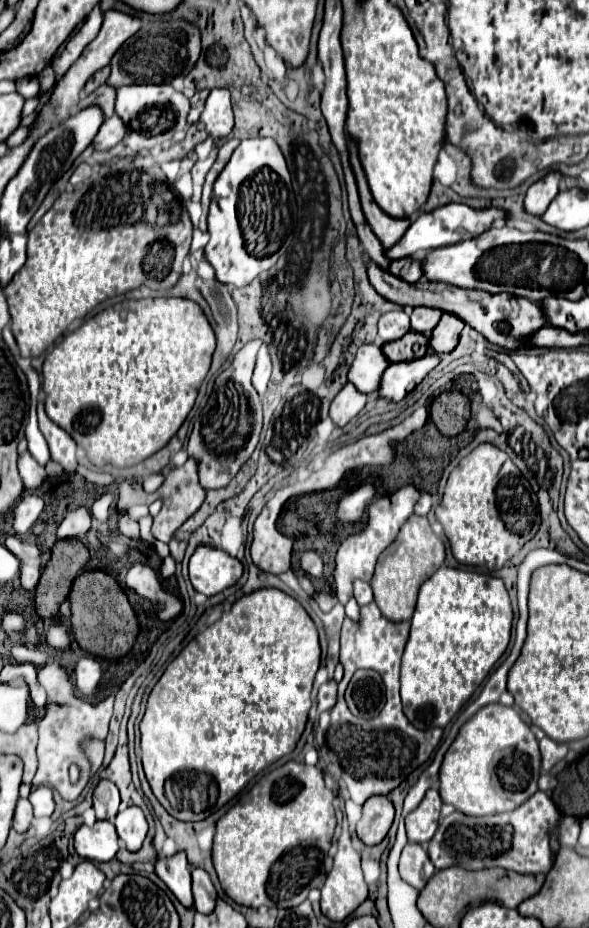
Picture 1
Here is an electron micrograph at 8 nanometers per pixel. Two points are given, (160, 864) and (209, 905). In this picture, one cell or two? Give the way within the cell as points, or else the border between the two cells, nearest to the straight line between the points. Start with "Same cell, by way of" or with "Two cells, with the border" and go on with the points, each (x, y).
Two cells, with the border (190, 866), (194, 908)

